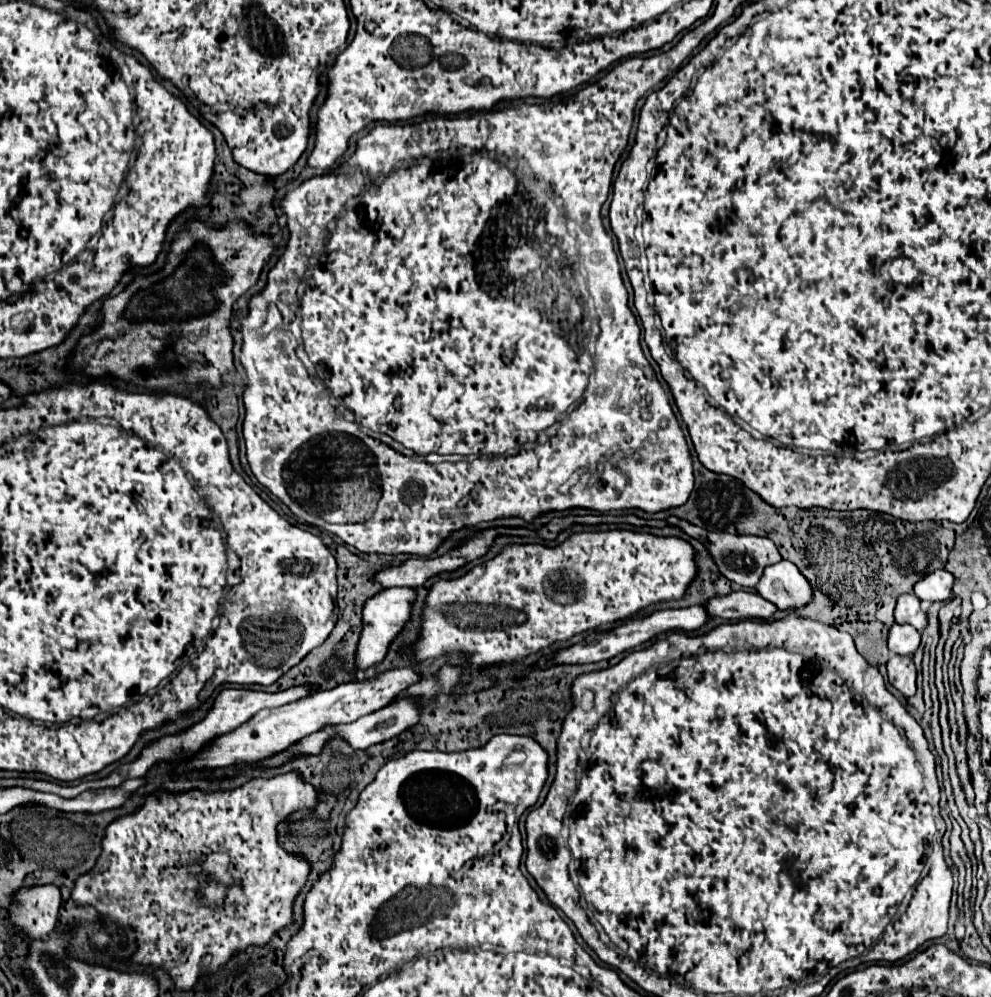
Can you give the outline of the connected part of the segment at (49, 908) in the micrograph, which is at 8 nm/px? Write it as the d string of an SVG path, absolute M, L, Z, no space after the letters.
M40 886L38 890L26 890L18 898L18 910L14 910L14 928L22 930L30 940L48 938L56 928L60 910L60 890L56 886Z

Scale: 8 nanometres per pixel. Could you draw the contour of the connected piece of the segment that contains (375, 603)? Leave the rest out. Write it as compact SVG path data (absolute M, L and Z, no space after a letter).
M384 588L364 604L364 630L358 646L358 670L366 670L382 662L390 650L390 644L404 630L410 620L410 610L416 600L416 588Z

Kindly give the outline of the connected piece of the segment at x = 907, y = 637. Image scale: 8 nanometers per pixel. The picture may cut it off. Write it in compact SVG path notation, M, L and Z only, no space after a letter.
M894 624L888 632L888 648L900 656L912 656L920 644L920 632L910 624Z

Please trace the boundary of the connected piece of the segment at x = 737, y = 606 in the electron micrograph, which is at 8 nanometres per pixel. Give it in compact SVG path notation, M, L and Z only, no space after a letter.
M736 590L726 596L714 596L702 606L708 618L724 618L724 620L742 620L742 618L768 620L776 612L774 604L746 590Z

